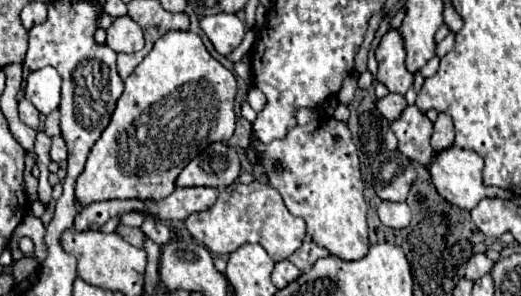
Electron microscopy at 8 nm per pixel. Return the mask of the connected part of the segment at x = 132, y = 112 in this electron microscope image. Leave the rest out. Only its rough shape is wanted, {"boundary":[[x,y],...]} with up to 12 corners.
{"boundary":[[168,31],[74,195],[164,199],[236,129],[232,71]]}

